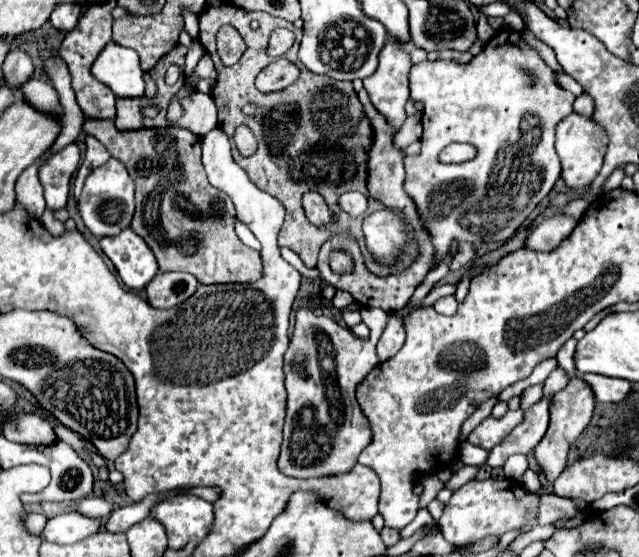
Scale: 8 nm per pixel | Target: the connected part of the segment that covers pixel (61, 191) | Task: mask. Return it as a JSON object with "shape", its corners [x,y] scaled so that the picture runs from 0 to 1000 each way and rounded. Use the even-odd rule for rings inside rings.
{"shape":[[[110,257],[63,300],[63,329],[69,336],[69,357],[78,379],[103,375],[110,321],[122,293],[125,293],[125,268],[119,257]]]}

